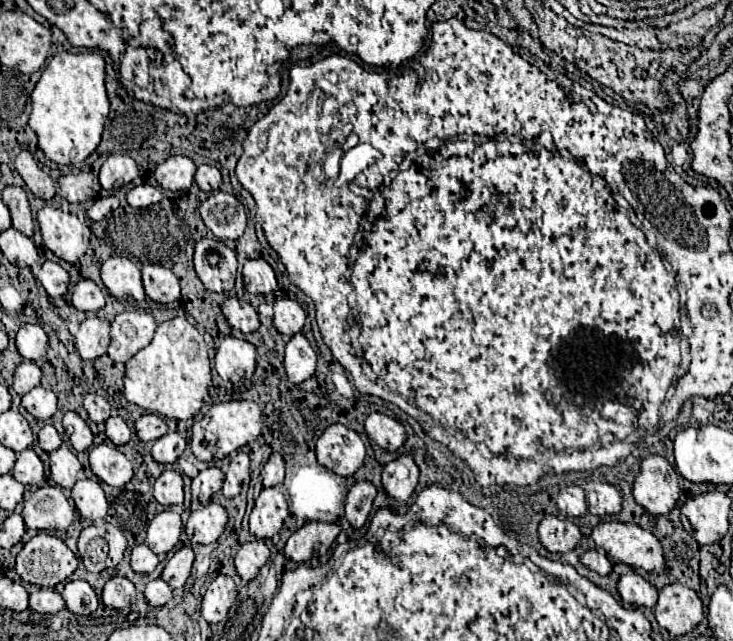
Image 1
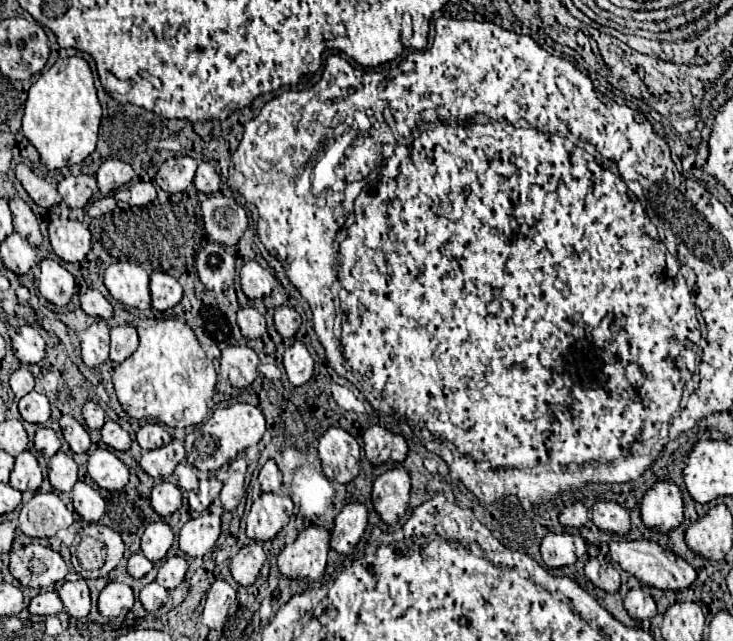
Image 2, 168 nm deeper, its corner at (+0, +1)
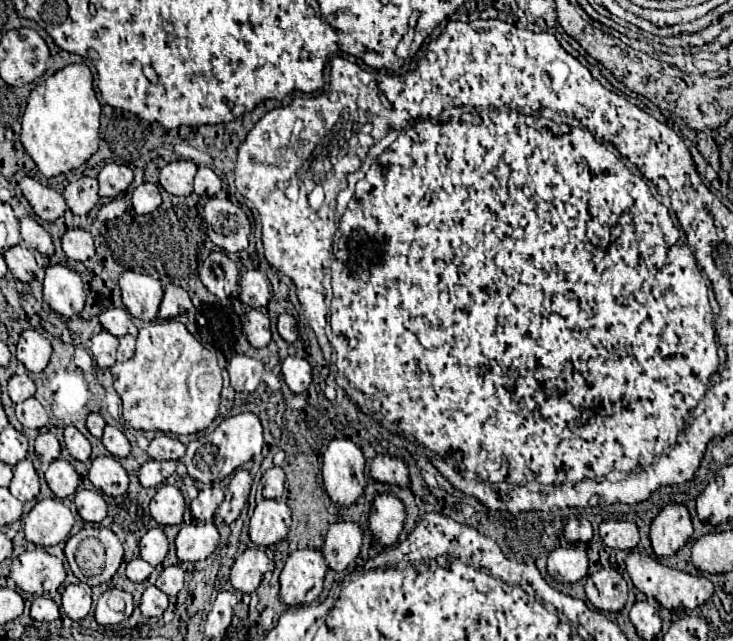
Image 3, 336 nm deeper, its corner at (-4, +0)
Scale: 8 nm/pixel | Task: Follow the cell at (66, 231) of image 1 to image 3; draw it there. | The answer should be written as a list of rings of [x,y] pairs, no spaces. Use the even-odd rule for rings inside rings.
[[[67,229],[61,237],[61,247],[65,255],[73,261],[84,263],[95,255],[93,237],[85,229]]]

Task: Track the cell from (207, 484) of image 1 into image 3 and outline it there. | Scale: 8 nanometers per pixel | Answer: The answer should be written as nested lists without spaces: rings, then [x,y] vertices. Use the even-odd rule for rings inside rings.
[[[218,487],[203,489],[197,498],[192,500],[189,509],[197,520],[212,522],[214,514],[223,502],[224,492]]]

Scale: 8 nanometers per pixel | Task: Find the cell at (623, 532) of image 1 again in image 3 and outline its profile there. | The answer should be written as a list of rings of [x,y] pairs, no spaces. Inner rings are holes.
[[[631,551],[625,559],[627,573],[633,581],[633,585],[643,591],[647,597],[657,599],[665,609],[679,611],[679,609],[695,609],[703,605],[713,595],[713,583],[705,575],[691,575],[685,571],[671,569],[667,565],[661,565],[655,557],[643,553],[643,551]]]

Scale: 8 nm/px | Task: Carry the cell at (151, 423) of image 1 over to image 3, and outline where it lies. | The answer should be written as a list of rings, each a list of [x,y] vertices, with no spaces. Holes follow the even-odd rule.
[[[161,433],[151,439],[147,453],[153,459],[181,459],[185,455],[185,445],[179,439]]]

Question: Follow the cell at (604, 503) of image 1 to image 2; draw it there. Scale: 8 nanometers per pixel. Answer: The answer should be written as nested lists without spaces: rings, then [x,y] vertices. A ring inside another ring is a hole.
[[[597,500],[593,506],[593,512],[591,512],[591,520],[595,522],[595,526],[599,530],[605,530],[611,534],[623,536],[623,534],[629,534],[629,530],[631,530],[629,514],[617,502]]]

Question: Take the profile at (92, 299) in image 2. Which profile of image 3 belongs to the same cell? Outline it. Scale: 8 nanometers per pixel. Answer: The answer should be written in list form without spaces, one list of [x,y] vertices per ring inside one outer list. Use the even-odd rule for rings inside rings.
[[[105,307],[101,309],[101,313],[97,315],[101,325],[113,333],[115,337],[123,337],[127,333],[131,335],[137,335],[137,327],[133,325],[133,321],[129,319],[129,315],[123,311],[123,309],[117,309],[117,307]]]

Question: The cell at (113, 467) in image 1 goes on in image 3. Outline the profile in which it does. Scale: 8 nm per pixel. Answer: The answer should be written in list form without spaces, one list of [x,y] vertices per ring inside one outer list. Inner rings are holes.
[[[97,457],[89,469],[89,481],[95,485],[95,489],[111,497],[123,495],[129,485],[127,471],[115,457]]]

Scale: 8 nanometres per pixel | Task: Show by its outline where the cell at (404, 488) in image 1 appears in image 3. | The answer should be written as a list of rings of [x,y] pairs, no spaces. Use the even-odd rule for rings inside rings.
[[[379,493],[369,511],[369,527],[381,545],[393,545],[403,531],[405,505],[393,493]]]

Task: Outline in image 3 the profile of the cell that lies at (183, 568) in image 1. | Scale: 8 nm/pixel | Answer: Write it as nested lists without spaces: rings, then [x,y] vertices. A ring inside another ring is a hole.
[[[171,565],[171,567],[165,567],[161,571],[161,575],[157,577],[157,583],[155,583],[163,593],[167,593],[169,597],[177,595],[181,589],[183,589],[183,569],[179,565]]]

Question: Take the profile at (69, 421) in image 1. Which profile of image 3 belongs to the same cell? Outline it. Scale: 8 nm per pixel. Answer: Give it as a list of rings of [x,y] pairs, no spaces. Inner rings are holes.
[[[67,425],[65,427],[65,445],[67,445],[71,457],[75,457],[77,461],[87,461],[89,455],[91,455],[91,443],[73,425]]]

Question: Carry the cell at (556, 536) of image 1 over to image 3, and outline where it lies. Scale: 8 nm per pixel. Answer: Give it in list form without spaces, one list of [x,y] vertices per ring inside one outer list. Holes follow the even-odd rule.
[[[581,545],[557,547],[549,553],[547,571],[557,583],[575,583],[587,575],[587,551]]]

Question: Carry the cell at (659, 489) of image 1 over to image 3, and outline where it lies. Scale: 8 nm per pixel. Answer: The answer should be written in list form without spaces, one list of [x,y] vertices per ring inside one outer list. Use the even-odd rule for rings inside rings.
[[[667,503],[651,523],[651,543],[657,557],[669,557],[693,535],[691,517],[685,505]]]

